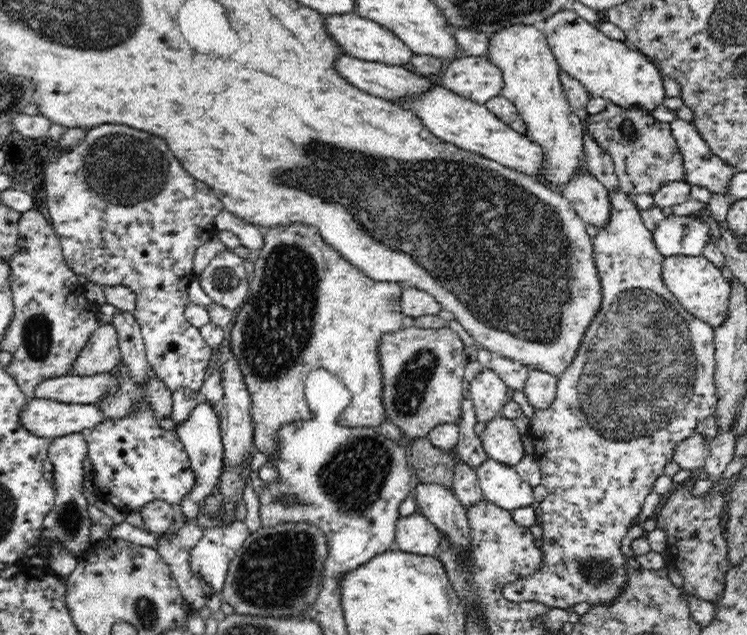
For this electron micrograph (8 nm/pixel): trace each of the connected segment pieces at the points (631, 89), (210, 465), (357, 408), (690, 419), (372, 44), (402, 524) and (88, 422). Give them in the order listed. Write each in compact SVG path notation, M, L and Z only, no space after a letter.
M562 10L547 18L544 35L560 70L578 80L593 97L604 98L623 110L639 108L650 114L668 100L664 75L652 58L623 40L608 38L576 12Z
M200 400L194 406L190 416L183 423L178 423L174 431L188 453L190 469L196 477L192 490L180 502L180 510L184 515L184 524L196 523L198 516L207 515L204 513L205 501L210 496L219 495L219 478L225 469L225 450L220 432L219 416L214 405Z
M294 222L289 225L275 225L263 229L262 248L260 249L260 257L255 262L254 271L250 274L249 279L249 295L245 303L238 309L237 320L233 324L229 343L233 348L233 353L237 356L237 361L241 366L242 374L245 378L246 386L250 391L252 408L251 417L254 423L254 444L258 451L262 454L268 454L268 458L274 454L276 450L276 441L274 434L278 432L278 428L286 422L294 422L294 420L302 420L310 418L310 409L305 399L305 380L307 376L318 368L329 370L332 374L337 374L346 388L351 392L351 403L344 408L339 416L339 422L342 426L380 426L382 420L387 420L386 413L382 408L382 371L380 371L380 363L378 362L378 346L379 339L382 334L392 330L403 328L402 318L404 314L401 311L401 292L404 285L398 282L382 282L374 280L366 276L358 267L348 262L335 248L332 248L322 238L320 231L316 226Z
M621 190L613 193L610 196L612 212L609 223L593 238L593 255L596 272L600 277L602 302L600 302L596 316L587 326L582 343L578 347L577 353L574 354L570 366L566 367L557 380L554 402L542 409L534 407L532 416L530 416L526 440L542 471L542 486L548 491L548 496L540 503L542 514L539 517L539 523L543 532L539 539L539 546L543 553L543 560L534 575L516 580L505 587L503 595L509 602L535 601L548 608L569 611L581 603L588 603L590 606L614 604L615 600L624 592L626 584L630 582L630 569L634 565L622 553L622 538L636 524L635 520L640 516L644 500L648 494L653 492L654 483L658 477L663 475L664 466L673 461L677 446L696 432L701 420L715 414L717 407L719 396L717 383L714 382L715 329L702 320L696 321L695 316L676 300L662 278L662 263L665 256L662 256L657 249L653 234L644 224L641 212L631 202L629 196L624 195Z
M355 12L324 15L322 19L326 24L324 30L328 32L328 37L338 42L338 47L342 49L342 52L356 58L369 62L385 63L391 66L408 67L410 59L415 55L415 53L411 52L410 47L407 47L392 31L377 22L362 18Z
M422 513L402 516L397 520L395 545L397 550L408 553L433 556L441 546L443 536Z
M46 398L28 400L21 412L26 430L51 439L66 434L87 433L104 420L105 414L97 403L58 402Z

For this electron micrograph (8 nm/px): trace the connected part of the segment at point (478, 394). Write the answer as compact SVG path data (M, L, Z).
M483 368L467 385L478 422L486 423L499 416L498 412L510 398L508 385L491 368Z

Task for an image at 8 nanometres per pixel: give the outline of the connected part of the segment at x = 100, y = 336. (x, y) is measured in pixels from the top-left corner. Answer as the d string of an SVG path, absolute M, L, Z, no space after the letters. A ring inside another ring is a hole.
M102 323L89 338L88 344L78 355L72 374L90 376L111 372L121 362L118 333L112 323Z

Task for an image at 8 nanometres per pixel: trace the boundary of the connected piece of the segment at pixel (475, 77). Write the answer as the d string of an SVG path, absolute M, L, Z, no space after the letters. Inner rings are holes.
M488 55L452 59L446 72L440 76L441 82L455 94L480 105L486 105L504 90L502 70L492 64Z

